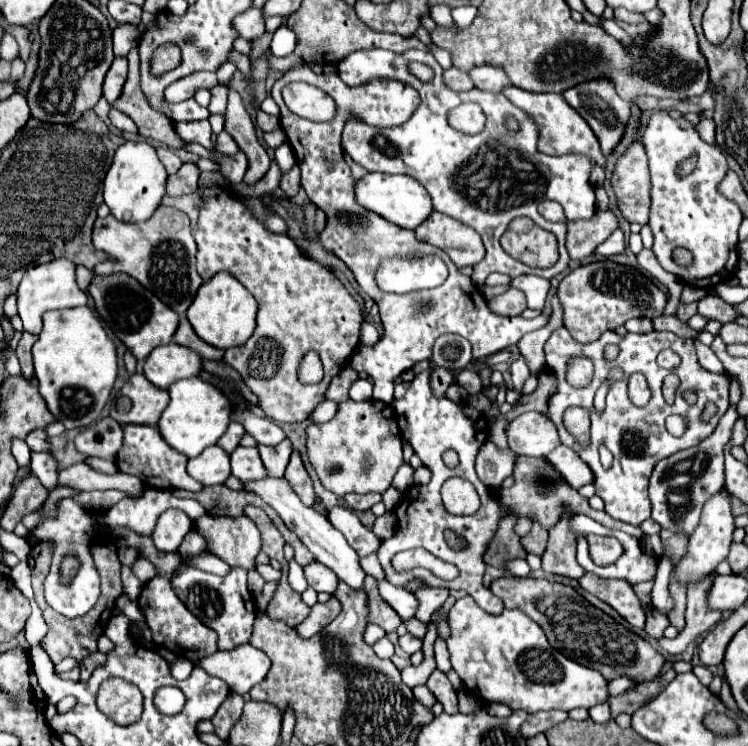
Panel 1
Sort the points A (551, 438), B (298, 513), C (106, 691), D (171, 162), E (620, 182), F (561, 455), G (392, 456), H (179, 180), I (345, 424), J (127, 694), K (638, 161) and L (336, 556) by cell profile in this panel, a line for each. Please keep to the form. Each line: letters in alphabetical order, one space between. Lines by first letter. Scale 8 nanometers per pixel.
A
B L
C J
D
E K
F
G I
H

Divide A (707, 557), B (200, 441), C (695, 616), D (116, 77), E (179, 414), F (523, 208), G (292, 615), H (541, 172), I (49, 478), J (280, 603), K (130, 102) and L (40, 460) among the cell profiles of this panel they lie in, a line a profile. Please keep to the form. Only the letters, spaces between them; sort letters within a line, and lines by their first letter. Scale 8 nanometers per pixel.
A
B E
C
D
F H
G J
I L
K

